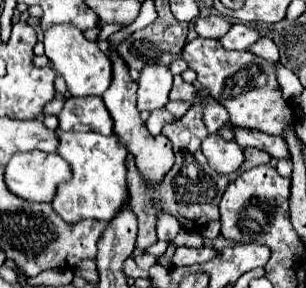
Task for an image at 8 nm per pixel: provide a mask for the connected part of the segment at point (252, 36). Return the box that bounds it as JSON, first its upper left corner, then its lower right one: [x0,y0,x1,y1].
[220,23,258,51]

